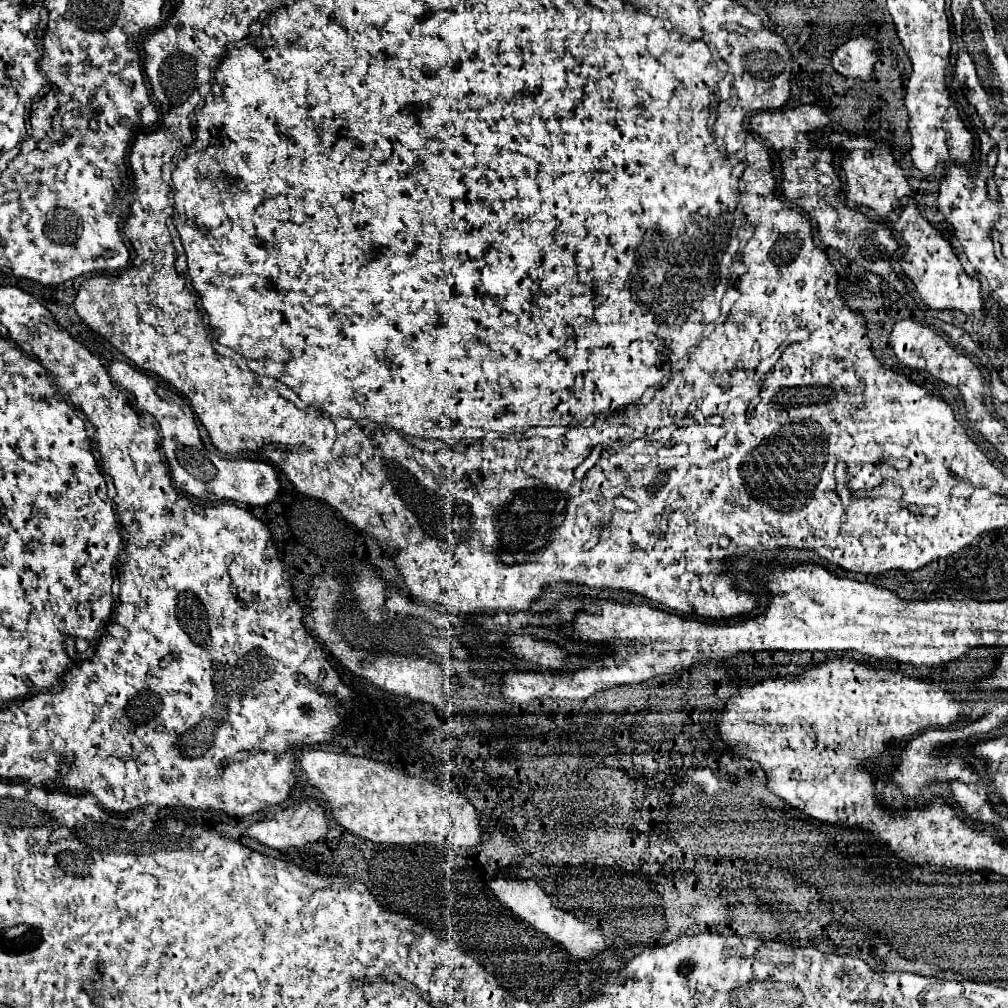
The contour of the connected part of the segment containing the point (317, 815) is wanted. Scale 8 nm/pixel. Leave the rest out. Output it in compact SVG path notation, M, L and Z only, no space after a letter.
M304 800L302 804L276 812L274 816L254 822L248 828L248 836L278 850L314 844L324 838L326 832L326 810L318 800Z

